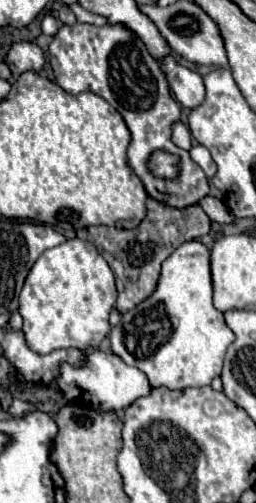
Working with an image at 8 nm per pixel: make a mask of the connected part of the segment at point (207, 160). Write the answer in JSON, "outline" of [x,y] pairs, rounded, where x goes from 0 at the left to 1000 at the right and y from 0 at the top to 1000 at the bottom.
{"outline":[[[754,288],[746,292],[746,316],[801,340],[801,348],[824,356],[832,348],[840,348],[840,340],[848,340],[848,328],[840,328],[840,320],[824,316],[824,304],[793,292],[793,288]]]}

